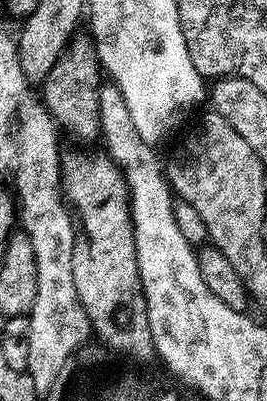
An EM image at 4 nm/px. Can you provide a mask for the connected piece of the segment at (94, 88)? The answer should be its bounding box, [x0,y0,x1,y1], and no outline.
[42,33,102,142]

